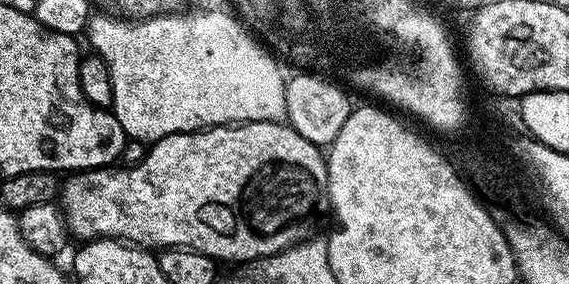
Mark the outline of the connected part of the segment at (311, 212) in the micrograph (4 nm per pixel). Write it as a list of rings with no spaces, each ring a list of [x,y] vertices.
[[[285,121],[179,131],[149,144],[147,151],[150,152],[131,167],[111,165],[65,176],[60,187],[60,206],[73,238],[75,235],[78,241],[117,239],[143,249],[187,247],[215,261],[257,261],[311,238],[322,218],[331,214],[323,152],[312,141],[304,141]]]

